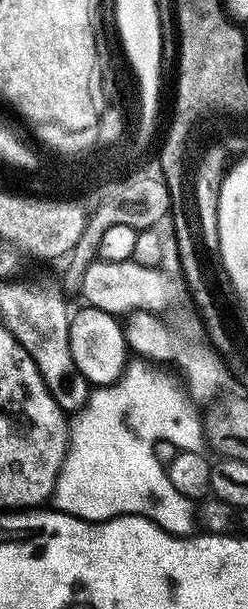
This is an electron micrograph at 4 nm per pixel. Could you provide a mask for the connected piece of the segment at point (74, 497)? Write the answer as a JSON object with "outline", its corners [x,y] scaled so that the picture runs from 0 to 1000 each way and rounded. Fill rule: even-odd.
{"outline":[[[556,598],[556,611],[548,611],[548,614],[528,614],[528,611],[508,608],[496,619],[488,619],[464,632],[435,634],[435,644],[411,644],[403,640],[403,650],[383,650],[387,657],[379,657],[379,660],[355,660],[355,665],[302,681],[298,691],[282,700],[274,745],[258,752],[242,782],[226,790],[226,810],[218,813],[222,836],[250,839],[254,844],[278,844],[282,847],[327,851],[351,857],[440,857],[448,851],[472,851],[496,844],[552,844],[589,854],[605,854],[621,860],[637,860],[669,875],[714,880],[770,878],[778,872],[794,869],[794,865],[786,867],[790,860],[798,864],[794,833],[782,829],[778,819],[734,814],[734,808],[718,808],[718,801],[702,801],[702,795],[685,795],[685,782],[677,780],[665,760],[645,759],[629,747],[629,729],[657,724],[698,726],[726,739],[810,742],[831,732],[831,700],[819,691],[806,695],[806,686],[790,681],[786,670],[794,672],[794,668],[782,665],[778,655],[762,652],[722,632],[710,635],[645,608],[657,606],[629,604],[605,611],[589,611],[589,598]],[[395,657],[435,657],[435,667],[427,667],[427,670],[395,670]]]}

